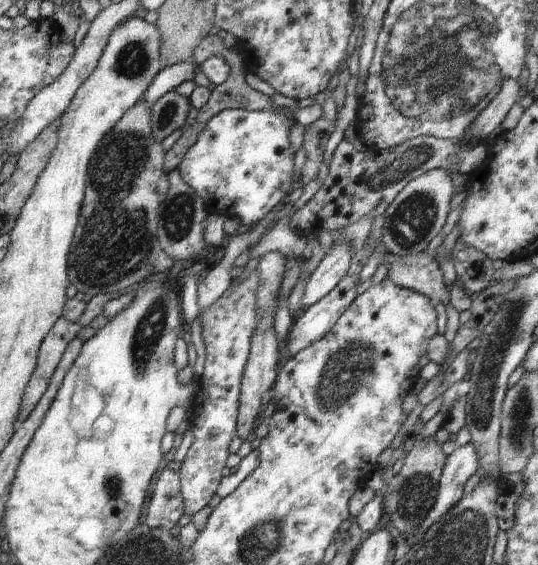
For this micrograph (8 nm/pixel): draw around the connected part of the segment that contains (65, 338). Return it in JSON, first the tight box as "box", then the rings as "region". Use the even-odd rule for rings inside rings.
{"box":[17,315,82,423],"region":[[[60,315],[52,329],[44,336],[37,353],[36,367],[24,390],[17,417],[18,423],[23,422],[40,401],[66,346],[78,335],[80,329],[82,329],[80,320],[74,323]]]}

